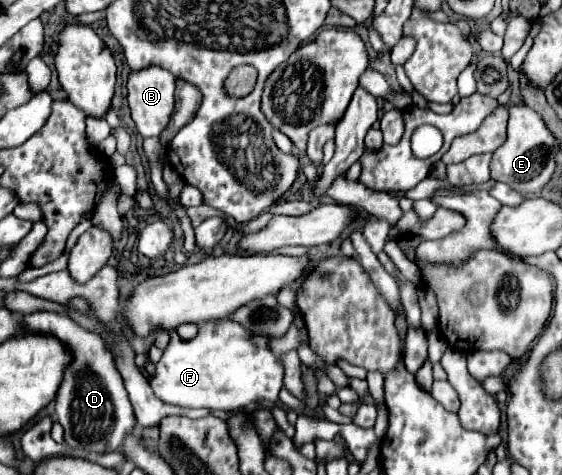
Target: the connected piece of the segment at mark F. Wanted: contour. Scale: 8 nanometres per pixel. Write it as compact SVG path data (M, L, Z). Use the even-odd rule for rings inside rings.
M225 318L199 324L199 334L189 342L171 332L171 344L155 364L149 386L159 400L173 406L231 412L261 398L279 402L277 394L283 386L283 368L277 356L267 348L267 338L245 338L245 328Z

